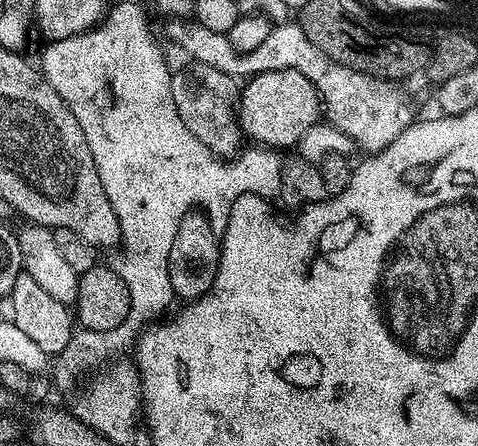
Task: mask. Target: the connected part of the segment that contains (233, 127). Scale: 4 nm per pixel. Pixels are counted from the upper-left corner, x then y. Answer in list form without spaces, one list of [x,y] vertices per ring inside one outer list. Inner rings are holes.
[[[191,62],[191,67],[182,67],[173,72],[170,84],[172,97],[178,106],[184,125],[204,146],[216,156],[234,157],[243,146],[244,132],[239,122],[237,106],[240,98],[240,87],[235,76],[220,73],[220,69],[212,69],[212,65]]]

